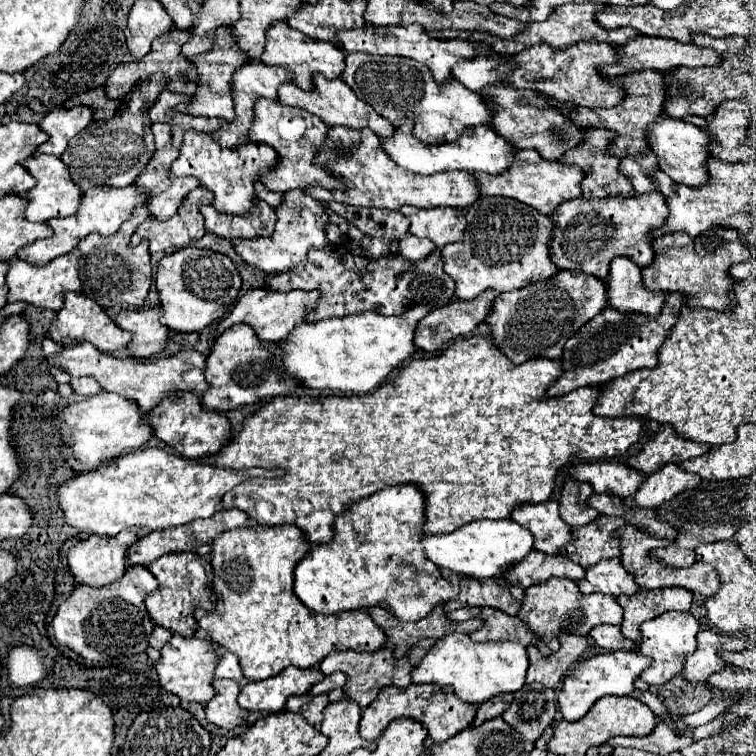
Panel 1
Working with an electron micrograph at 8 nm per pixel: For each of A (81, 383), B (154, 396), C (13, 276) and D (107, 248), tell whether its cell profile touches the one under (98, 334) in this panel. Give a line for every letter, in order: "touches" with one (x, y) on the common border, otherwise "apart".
A: apart
B: touches (89, 343)
C: touches (64, 297)
D: touches (93, 300)

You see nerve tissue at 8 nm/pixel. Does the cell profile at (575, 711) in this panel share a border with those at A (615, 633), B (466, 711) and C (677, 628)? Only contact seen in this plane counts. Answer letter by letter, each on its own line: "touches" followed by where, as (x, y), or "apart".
A: touches (621, 650)
B: apart
C: touches (647, 659)

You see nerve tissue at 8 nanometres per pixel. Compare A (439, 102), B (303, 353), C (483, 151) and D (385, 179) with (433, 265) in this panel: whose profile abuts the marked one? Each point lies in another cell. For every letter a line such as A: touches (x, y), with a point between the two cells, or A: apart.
A: apart
B: touches (423, 304)
C: apart
D: apart

